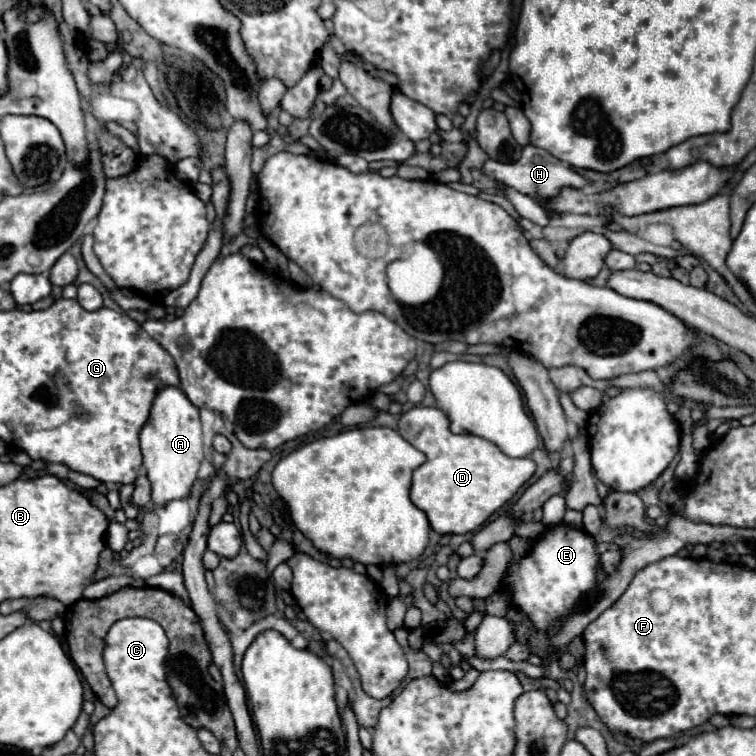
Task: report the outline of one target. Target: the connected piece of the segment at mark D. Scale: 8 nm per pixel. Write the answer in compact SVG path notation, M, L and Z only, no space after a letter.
M417 406L399 418L397 430L411 446L421 450L427 460L413 472L411 502L423 510L429 524L439 534L469 534L501 510L517 490L533 476L531 458L511 458L501 448L481 436L453 434L449 420L435 406Z

